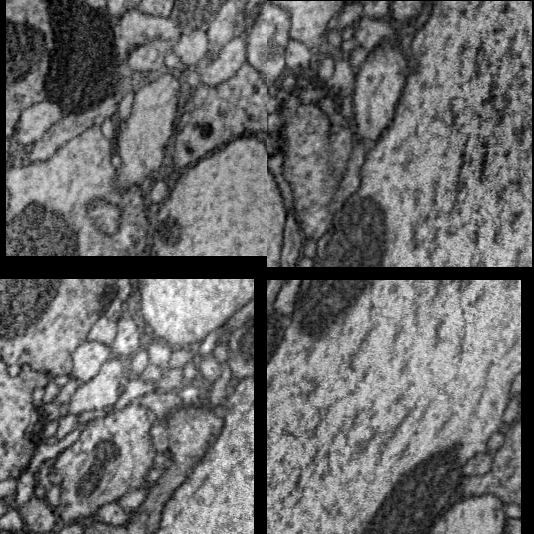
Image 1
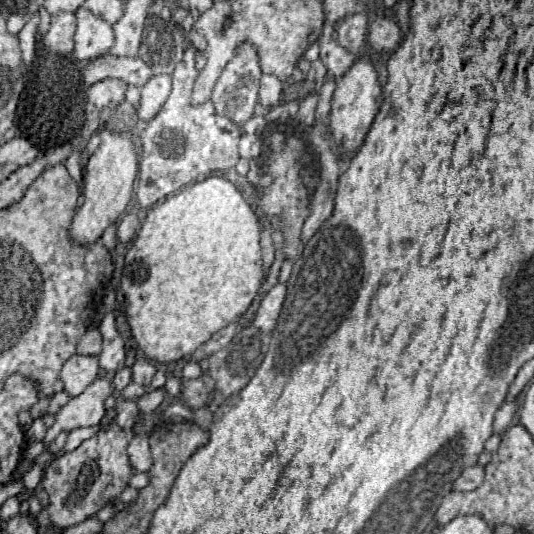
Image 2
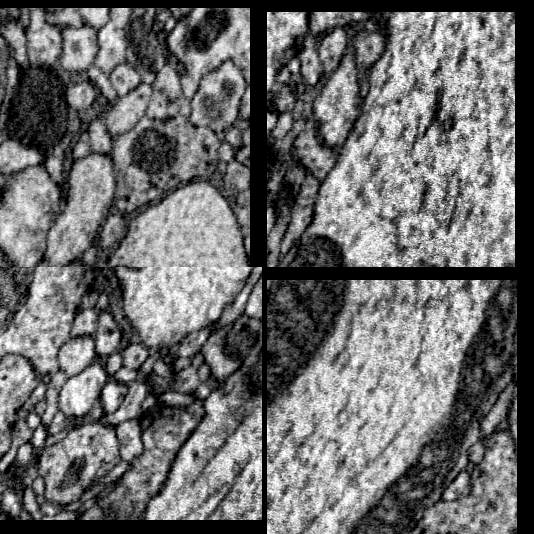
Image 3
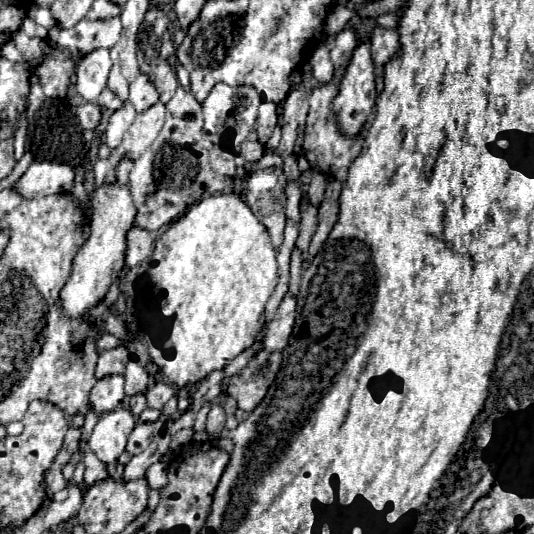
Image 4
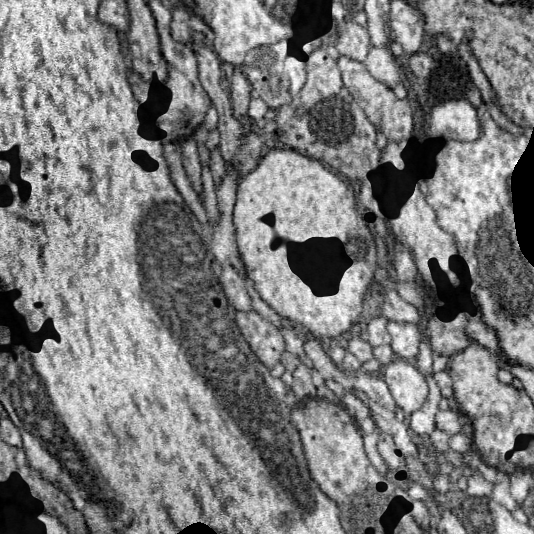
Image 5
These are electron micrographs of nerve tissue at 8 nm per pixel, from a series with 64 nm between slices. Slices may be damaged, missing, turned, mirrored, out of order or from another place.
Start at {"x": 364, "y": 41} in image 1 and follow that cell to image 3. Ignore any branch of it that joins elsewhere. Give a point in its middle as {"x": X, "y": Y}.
{"x": 310, "y": 68}

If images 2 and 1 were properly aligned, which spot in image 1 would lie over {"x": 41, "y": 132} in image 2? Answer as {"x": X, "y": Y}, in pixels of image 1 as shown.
{"x": 74, "y": 92}

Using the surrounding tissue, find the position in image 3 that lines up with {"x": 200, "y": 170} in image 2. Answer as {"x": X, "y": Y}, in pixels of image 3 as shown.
{"x": 183, "y": 177}

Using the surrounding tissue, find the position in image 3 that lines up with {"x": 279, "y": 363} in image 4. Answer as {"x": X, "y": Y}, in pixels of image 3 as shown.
{"x": 254, "y": 332}

